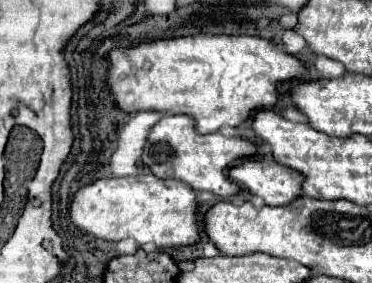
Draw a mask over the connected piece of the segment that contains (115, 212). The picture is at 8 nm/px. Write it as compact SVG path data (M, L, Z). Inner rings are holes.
M124 176L106 178L94 184L86 184L78 190L72 202L72 222L102 240L126 240L134 238L140 246L154 244L156 248L176 248L192 246L200 242L200 222L198 222L200 202L196 200L194 188L186 182L176 182L172 178L158 180L154 176Z

